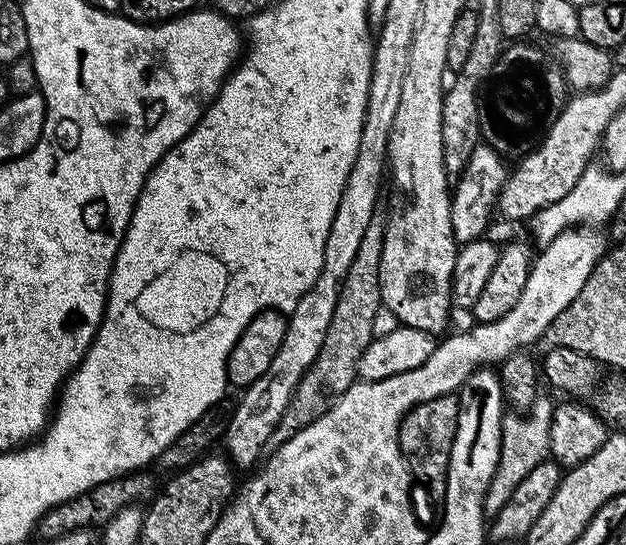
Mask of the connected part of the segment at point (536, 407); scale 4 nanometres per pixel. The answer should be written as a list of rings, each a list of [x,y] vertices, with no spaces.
[[[544,395],[537,396],[525,414],[506,413],[500,428],[500,447],[498,467],[487,489],[484,500],[484,514],[487,518],[493,518],[498,511],[506,505],[514,493],[514,487],[518,487],[526,476],[530,475],[538,463],[547,460],[549,456],[549,433],[555,404]]]

